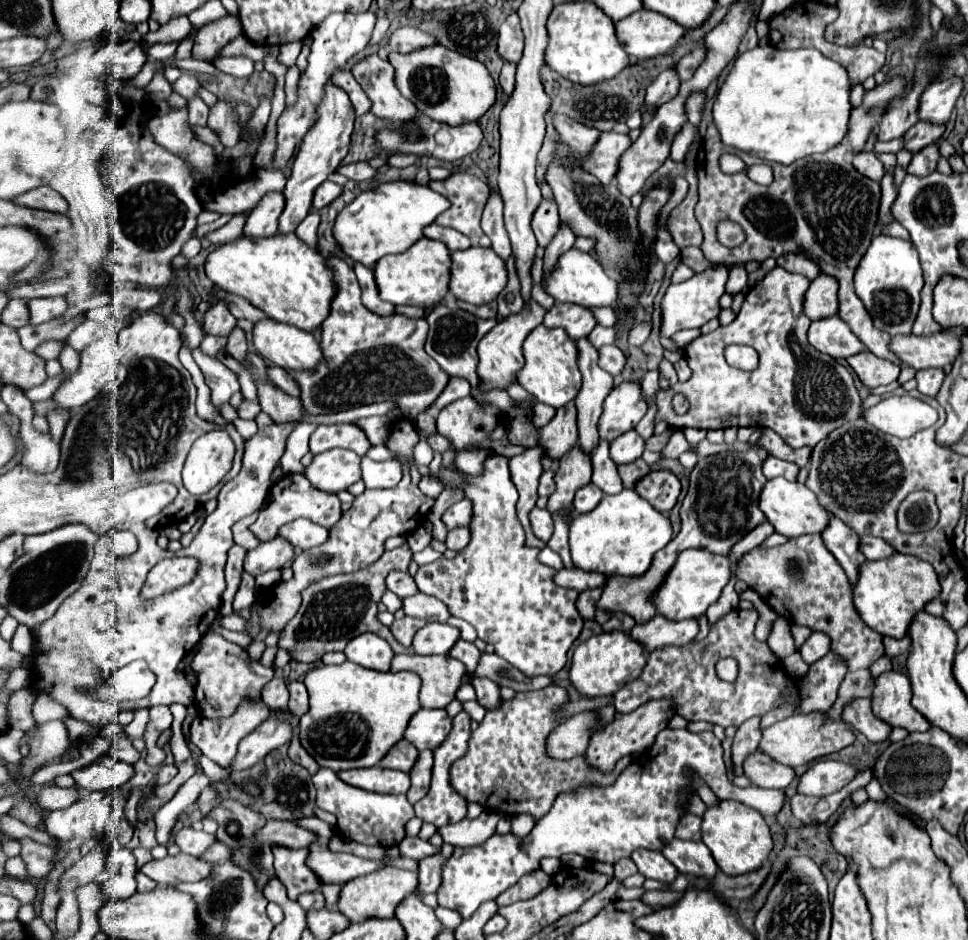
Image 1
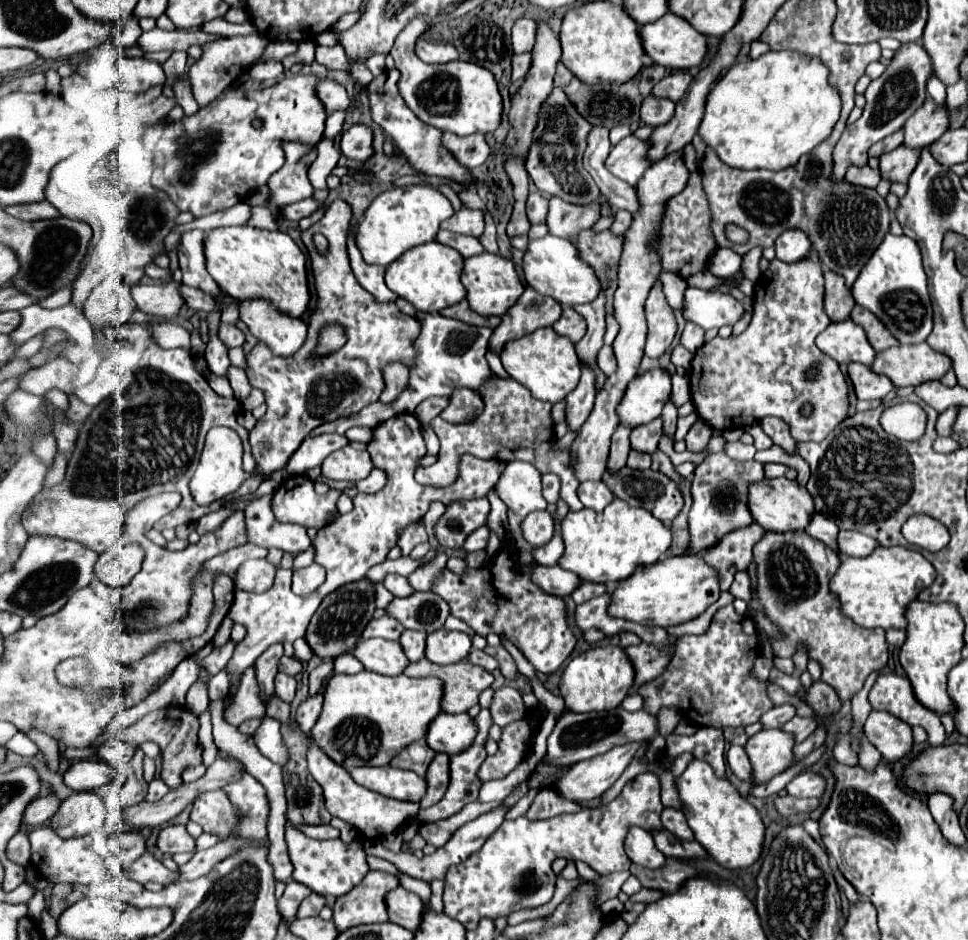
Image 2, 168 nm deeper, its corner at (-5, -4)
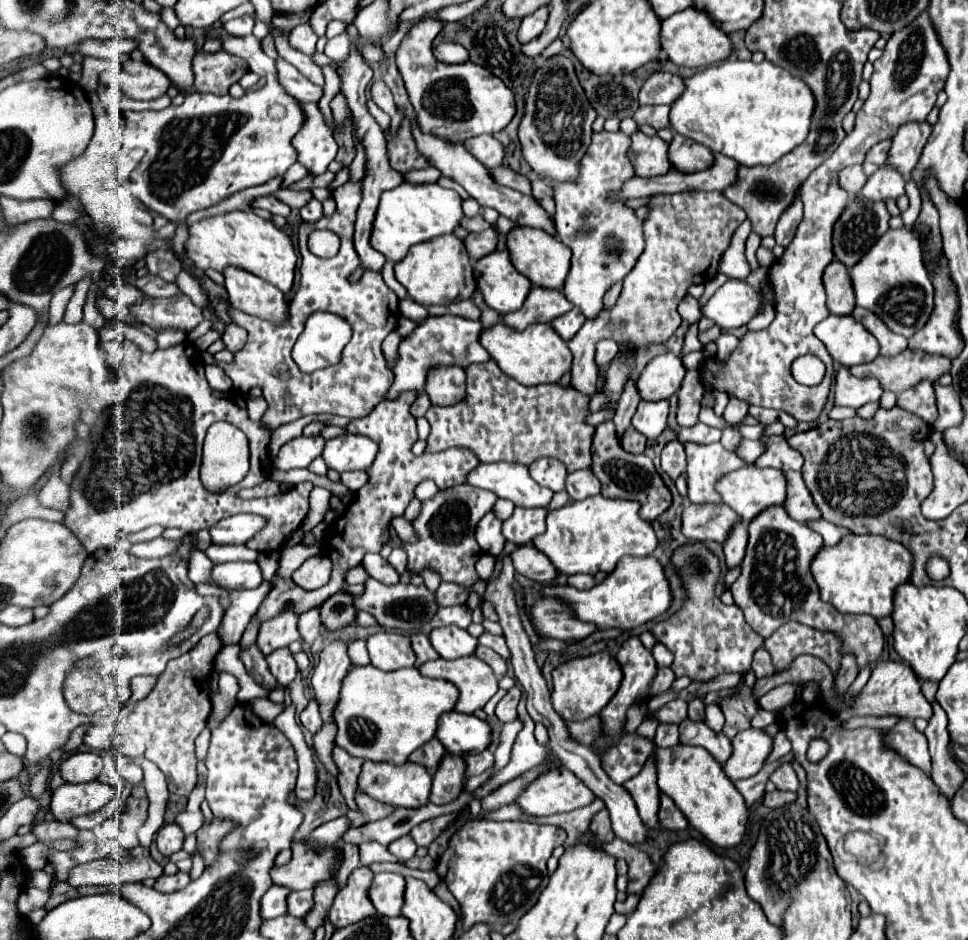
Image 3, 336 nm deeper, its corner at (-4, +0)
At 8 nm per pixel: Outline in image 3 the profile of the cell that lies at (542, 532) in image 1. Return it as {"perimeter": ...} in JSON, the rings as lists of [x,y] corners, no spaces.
{"perimeter":[[[516,507],[514,513],[504,521],[502,533],[510,543],[530,545],[536,535],[544,533],[546,509],[524,509]]]}

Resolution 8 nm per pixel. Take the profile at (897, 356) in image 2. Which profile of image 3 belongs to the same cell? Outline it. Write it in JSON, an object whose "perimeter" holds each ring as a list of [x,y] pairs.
{"perimeter":[[[910,351],[896,357],[876,357],[870,363],[850,367],[856,377],[876,377],[884,391],[902,393],[920,381],[936,381],[950,371],[950,359],[928,355],[924,351]]]}

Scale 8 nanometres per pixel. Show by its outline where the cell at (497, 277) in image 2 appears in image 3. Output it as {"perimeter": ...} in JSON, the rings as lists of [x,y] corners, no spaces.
{"perimeter":[[[494,251],[494,253],[478,259],[474,271],[476,271],[478,289],[482,291],[486,303],[488,303],[492,309],[496,309],[500,315],[518,311],[518,309],[522,307],[522,303],[524,303],[530,287],[532,287],[532,283],[528,281],[528,277],[522,275],[522,273],[518,273],[516,267],[510,263],[506,251]]]}

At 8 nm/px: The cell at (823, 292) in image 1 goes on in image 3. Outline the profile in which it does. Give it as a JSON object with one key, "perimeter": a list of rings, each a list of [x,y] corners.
{"perimeter":[[[834,261],[824,271],[824,287],[828,295],[828,309],[834,315],[850,315],[854,309],[854,291],[846,265]]]}

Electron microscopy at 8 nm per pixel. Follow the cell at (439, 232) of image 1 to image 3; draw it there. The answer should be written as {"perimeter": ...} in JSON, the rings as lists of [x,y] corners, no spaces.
{"perimeter":[[[492,227],[482,231],[482,233],[470,233],[468,239],[464,241],[464,245],[466,245],[468,255],[476,261],[476,259],[496,251],[496,247],[498,247],[498,233]]]}

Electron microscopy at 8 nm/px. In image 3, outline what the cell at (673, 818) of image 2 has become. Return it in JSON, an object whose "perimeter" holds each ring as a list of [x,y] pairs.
{"perimeter":[[[660,793],[660,809],[658,809],[658,821],[666,829],[686,829],[688,821],[682,815],[682,811],[672,803],[672,799],[664,793]]]}

